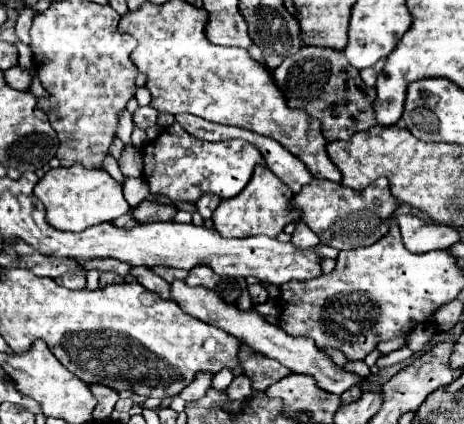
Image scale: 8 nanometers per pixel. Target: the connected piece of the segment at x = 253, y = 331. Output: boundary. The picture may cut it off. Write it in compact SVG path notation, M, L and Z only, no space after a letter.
M175 281L171 283L171 297L173 301L177 301L177 305L191 317L203 321L203 323L209 323L209 325L215 325L223 331L227 331L229 335L237 337L239 341L243 341L245 345L249 345L251 349L271 357L271 359L277 359L281 361L285 367L289 367L293 373L303 373L303 375L311 375L317 385L329 393L335 393L335 395L341 395L345 391L349 391L353 385L361 385L365 383L367 379L357 375L357 373L351 373L351 371L345 371L343 367L335 365L321 349L317 349L315 341L309 339L309 337L291 337L287 335L281 327L265 321L263 315L259 315L255 309L247 309L247 311L241 311L237 305L231 305L227 301L223 301L215 291L211 289L205 289L205 287L189 287L185 281Z

